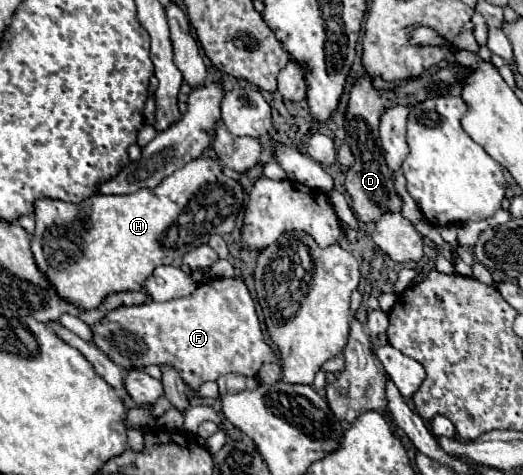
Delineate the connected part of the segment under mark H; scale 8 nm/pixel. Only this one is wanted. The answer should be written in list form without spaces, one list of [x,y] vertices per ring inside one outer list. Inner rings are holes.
[[[199,157],[187,163],[183,169],[165,177],[151,193],[133,195],[91,195],[81,203],[65,203],[57,199],[37,199],[35,201],[35,233],[31,239],[31,251],[35,265],[43,277],[53,285],[57,295],[75,305],[77,309],[95,309],[105,297],[121,291],[143,289],[145,279],[153,273],[157,265],[173,265],[177,243],[179,259],[191,249],[209,241],[211,235],[225,235],[235,229],[237,215],[243,209],[243,189],[237,181],[229,179],[221,171],[217,159]],[[185,211],[185,223],[177,223],[179,215]]]

